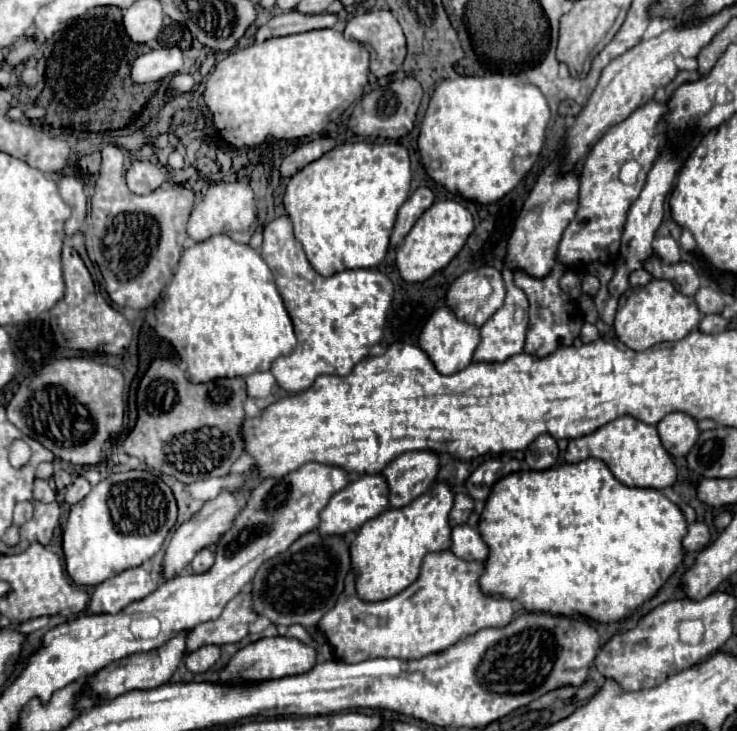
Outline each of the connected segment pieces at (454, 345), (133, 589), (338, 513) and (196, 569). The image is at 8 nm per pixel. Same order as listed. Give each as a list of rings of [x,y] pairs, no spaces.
[[[447,307],[437,309],[429,317],[429,321],[425,323],[425,327],[421,329],[421,335],[419,335],[419,347],[429,355],[431,363],[435,365],[435,369],[441,375],[453,375],[453,373],[465,369],[471,363],[471,357],[473,357],[473,351],[477,345],[479,345],[479,329],[475,325],[469,325],[469,323],[457,319],[453,315],[453,311],[449,311]]]
[[[143,567],[127,569],[103,583],[99,583],[91,595],[91,613],[119,613],[129,603],[139,601],[153,593],[157,585]]]
[[[361,475],[357,481],[353,481],[349,487],[335,493],[329,501],[329,505],[321,511],[321,523],[317,531],[321,535],[345,535],[349,531],[357,531],[365,521],[377,517],[389,509],[389,485],[383,475]]]
[[[205,549],[205,551],[201,551],[201,553],[197,553],[197,557],[193,559],[193,563],[191,563],[191,569],[193,569],[193,573],[195,575],[199,575],[199,573],[205,573],[205,571],[209,571],[209,567],[213,565],[213,553],[209,551],[209,549]]]

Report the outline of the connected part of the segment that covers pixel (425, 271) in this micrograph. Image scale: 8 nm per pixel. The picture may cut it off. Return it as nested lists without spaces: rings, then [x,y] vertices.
[[[435,201],[407,233],[405,241],[397,247],[397,269],[405,281],[425,281],[435,271],[443,269],[465,245],[473,231],[473,215],[457,201]]]

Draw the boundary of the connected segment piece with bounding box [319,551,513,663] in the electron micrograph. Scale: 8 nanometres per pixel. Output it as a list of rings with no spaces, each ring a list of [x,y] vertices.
[[[437,551],[429,553],[421,565],[419,579],[409,585],[399,595],[377,601],[377,603],[365,603],[359,601],[355,587],[353,587],[353,573],[345,579],[345,591],[337,599],[335,607],[325,613],[325,617],[319,623],[319,629],[327,635],[327,641],[335,647],[335,659],[345,663],[359,663],[367,661],[371,657],[397,657],[397,659],[421,659],[425,655],[437,653],[447,649],[449,645],[455,645],[457,641],[477,633],[485,627],[503,627],[513,619],[513,605],[505,597],[487,597],[479,589],[479,577],[483,573],[481,561],[465,561],[455,557],[451,551]]]

